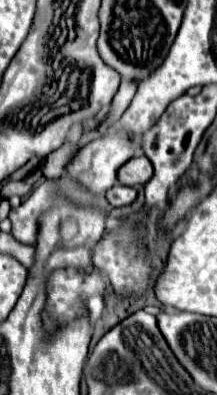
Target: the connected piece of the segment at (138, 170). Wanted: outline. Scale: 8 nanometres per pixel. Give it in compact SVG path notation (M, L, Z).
M140 155L140 157L132 157L128 163L124 163L120 167L120 173L118 173L118 181L122 185L128 185L128 187L134 187L134 185L144 185L152 179L154 175L154 169L152 169L152 163L148 161L146 155Z

